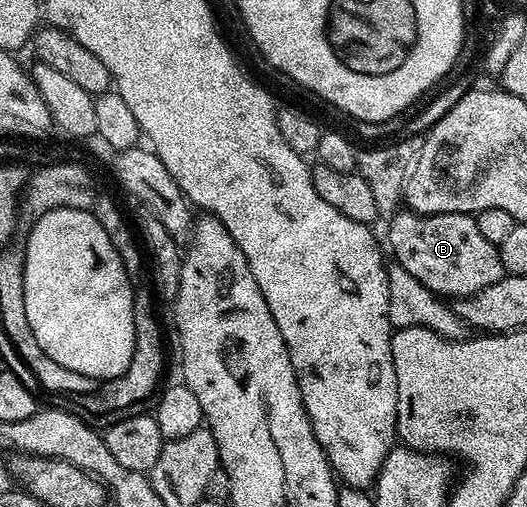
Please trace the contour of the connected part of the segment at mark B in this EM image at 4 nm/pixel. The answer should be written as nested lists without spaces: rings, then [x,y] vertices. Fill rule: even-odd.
[[[402,209],[391,214],[386,239],[390,242],[393,262],[399,263],[418,281],[439,297],[457,301],[478,295],[488,285],[496,285],[504,274],[498,247],[476,229],[473,214],[460,212],[419,215]]]

